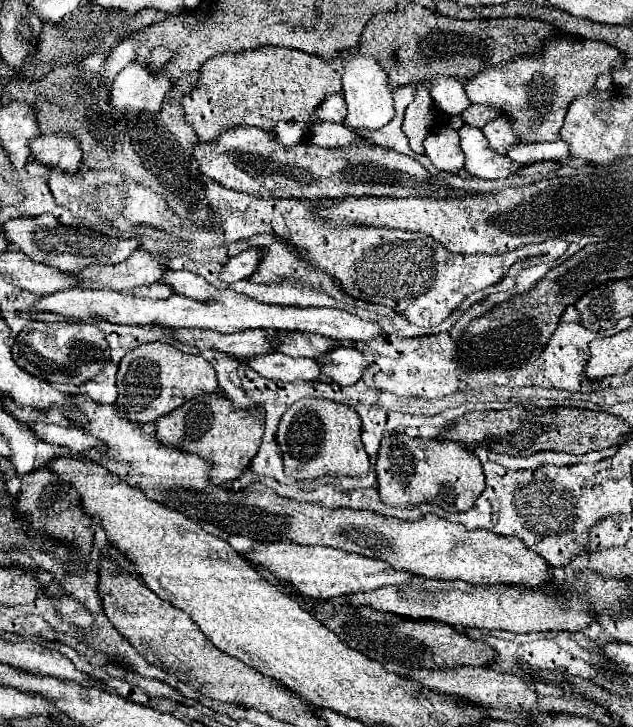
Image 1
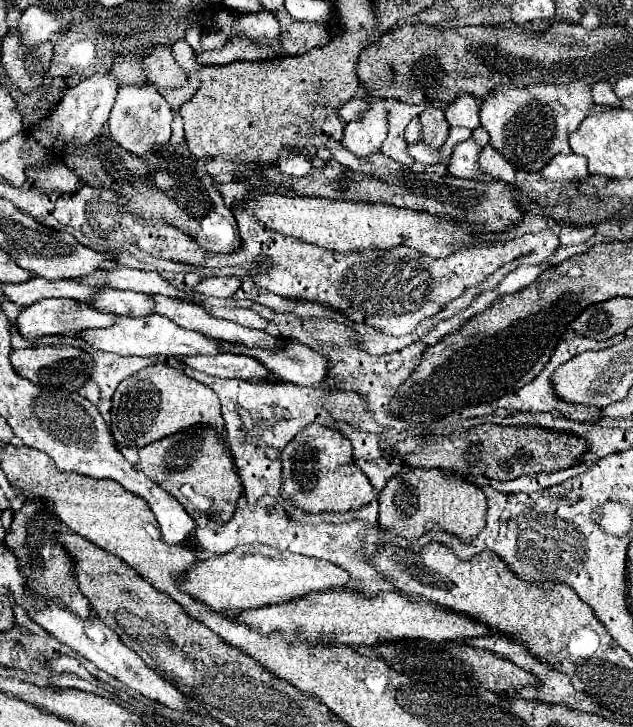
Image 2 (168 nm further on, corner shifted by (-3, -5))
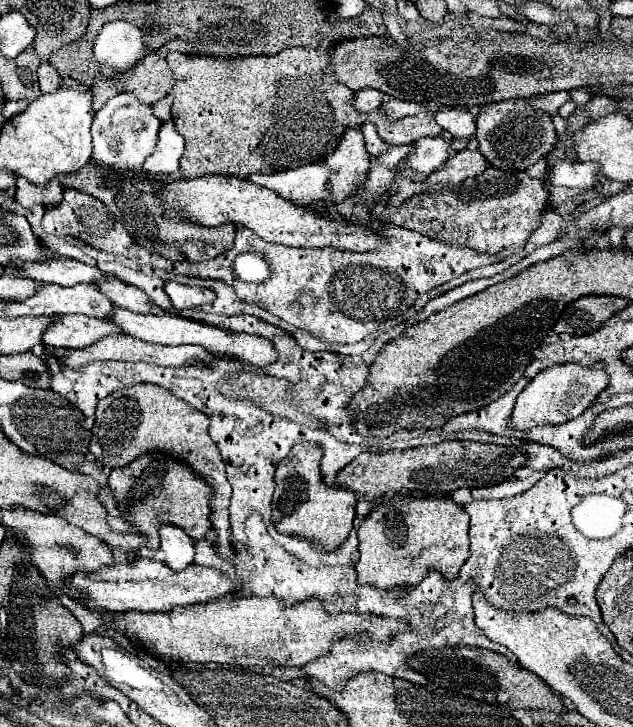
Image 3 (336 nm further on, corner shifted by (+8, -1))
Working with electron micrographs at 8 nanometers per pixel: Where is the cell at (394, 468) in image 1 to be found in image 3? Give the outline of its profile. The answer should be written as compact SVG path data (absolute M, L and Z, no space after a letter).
M395 495L373 507L369 517L361 521L359 535L359 561L355 565L359 585L371 585L377 589L397 591L415 587L429 571L439 571L447 581L455 581L461 565L469 559L469 515L451 497L407 497Z

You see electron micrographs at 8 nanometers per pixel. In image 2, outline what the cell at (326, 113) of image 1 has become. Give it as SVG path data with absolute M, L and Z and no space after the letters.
M358 97L350 99L350 101L348 101L344 107L340 107L340 111L338 111L340 121L342 121L342 123L350 123L352 119L358 119L360 113L362 113L366 107L368 107L368 103L364 103L364 99L358 99Z

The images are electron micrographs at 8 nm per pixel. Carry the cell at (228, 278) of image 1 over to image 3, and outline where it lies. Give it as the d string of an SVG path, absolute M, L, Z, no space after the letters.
M165 281L165 293L171 299L171 305L181 311L181 309L191 309L191 307L201 307L205 303L211 303L215 299L215 293L211 289L203 287L189 287L189 285L179 285L175 281Z

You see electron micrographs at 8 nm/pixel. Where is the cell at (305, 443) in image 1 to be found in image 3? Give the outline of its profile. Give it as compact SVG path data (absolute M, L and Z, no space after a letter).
M299 443L293 447L291 457L279 465L275 473L277 487L271 503L271 521L279 533L303 537L315 543L319 551L329 553L337 551L353 529L357 497L349 489L331 487L323 483L323 477L319 473L321 455L323 453L319 445Z

